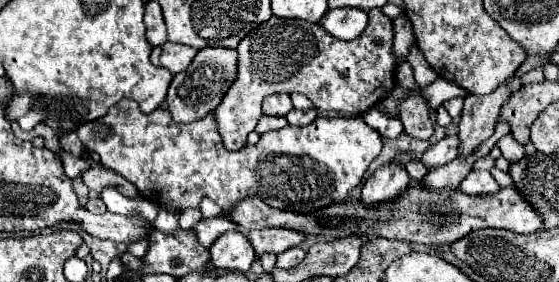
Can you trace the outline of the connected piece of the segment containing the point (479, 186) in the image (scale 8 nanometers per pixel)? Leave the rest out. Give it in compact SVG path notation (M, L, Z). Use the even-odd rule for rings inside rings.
M476 169L470 171L470 175L462 181L460 187L468 195L490 195L490 193L498 193L502 189L496 183L496 179L490 175L490 171L476 171Z

